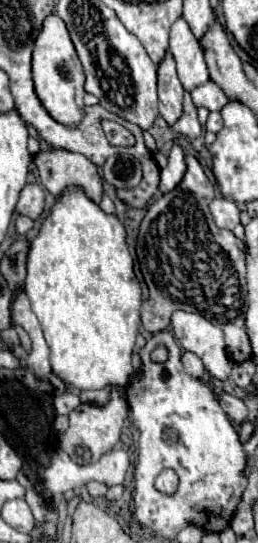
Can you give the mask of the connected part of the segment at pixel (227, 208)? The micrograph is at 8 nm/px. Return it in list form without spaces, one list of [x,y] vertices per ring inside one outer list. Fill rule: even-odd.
[[[215,196],[209,204],[209,210],[211,210],[213,220],[219,228],[233,230],[239,224],[239,206],[233,200],[227,200],[223,196]]]

